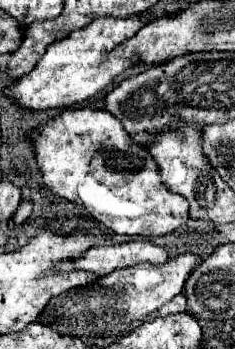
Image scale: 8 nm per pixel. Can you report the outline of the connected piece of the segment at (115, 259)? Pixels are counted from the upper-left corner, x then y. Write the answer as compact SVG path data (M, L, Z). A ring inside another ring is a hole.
M132 240L132 242L124 242L124 244L114 244L114 246L92 246L74 264L60 262L60 266L54 270L58 270L58 272L86 270L86 272L92 272L98 278L102 278L118 268L128 268L128 266L136 266L142 262L162 264L168 258L170 258L168 246L156 246L148 240Z

